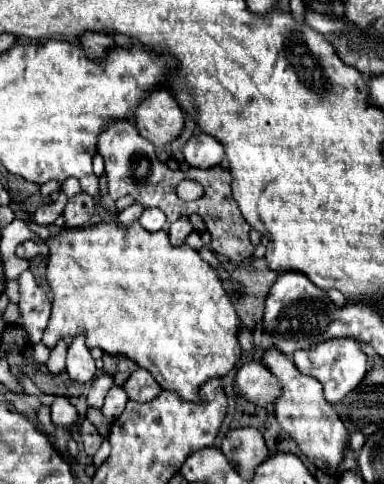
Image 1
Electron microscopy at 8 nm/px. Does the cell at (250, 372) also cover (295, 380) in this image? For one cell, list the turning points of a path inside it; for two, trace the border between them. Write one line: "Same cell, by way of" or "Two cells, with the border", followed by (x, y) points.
Two cells, with the border (259, 359), (262, 366), (268, 367), (268, 370), (271, 371), (280, 383), (280, 395), (273, 401), (271, 407)

